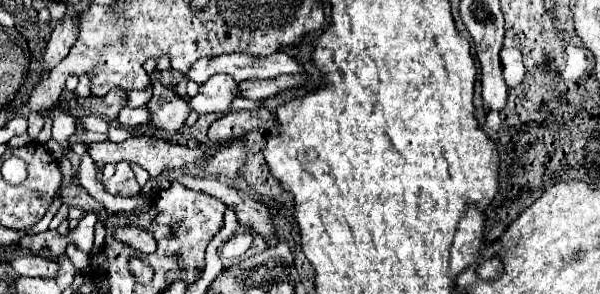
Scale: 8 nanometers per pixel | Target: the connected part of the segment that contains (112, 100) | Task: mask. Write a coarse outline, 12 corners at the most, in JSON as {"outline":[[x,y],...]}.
{"outline":[[111,89],[105,97],[79,97],[77,103],[105,121],[117,119],[127,93]]}

